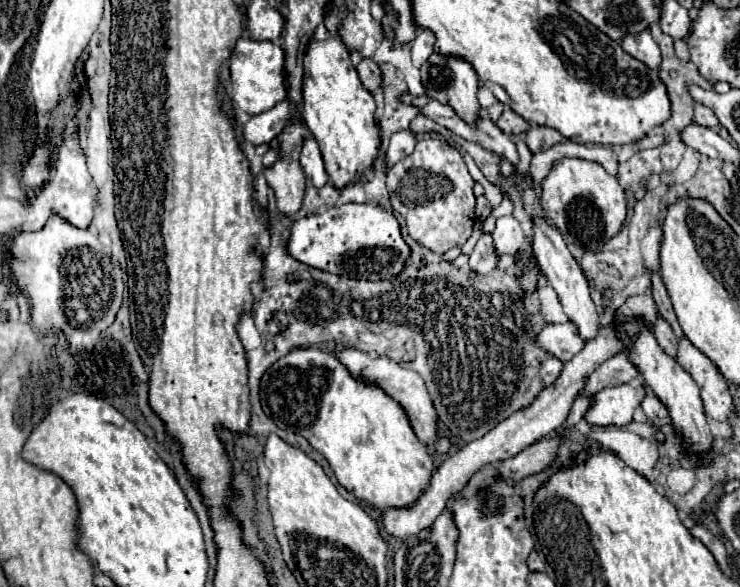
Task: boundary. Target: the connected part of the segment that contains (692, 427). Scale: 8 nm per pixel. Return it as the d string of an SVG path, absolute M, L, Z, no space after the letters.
M641 318L625 320L625 322L617 324L615 328L617 328L617 332L621 332L629 338L629 344L627 344L629 362L633 362L637 366L639 374L645 378L645 386L651 388L657 394L657 398L669 408L669 414L673 418L673 426L681 432L685 446L695 454L707 454L707 450L713 444L713 436L709 432L707 418L703 412L699 386L691 378L691 374L657 344L653 332L645 326L645 322Z

